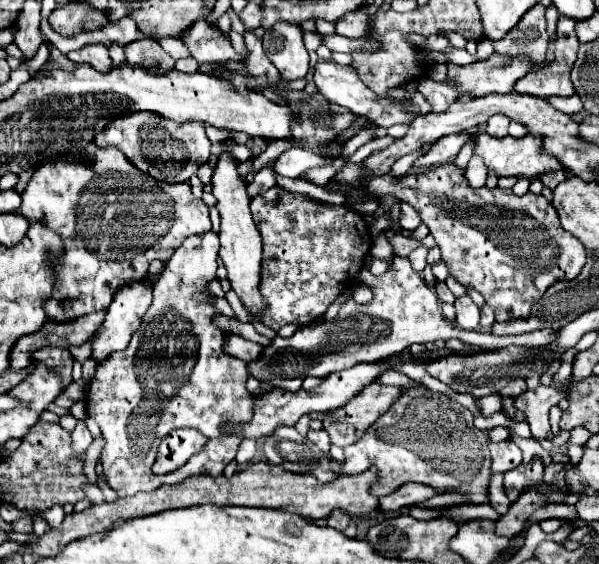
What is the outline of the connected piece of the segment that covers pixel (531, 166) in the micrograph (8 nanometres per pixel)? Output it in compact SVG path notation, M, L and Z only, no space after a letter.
M482 133L482 135L474 137L474 155L482 157L484 165L488 167L488 173L494 173L496 177L514 175L514 177L532 177L534 179L544 171L562 169L562 165L554 157L542 153L540 145L542 143L540 143L538 135L526 135L522 139L514 139L514 137L488 137L488 133Z

